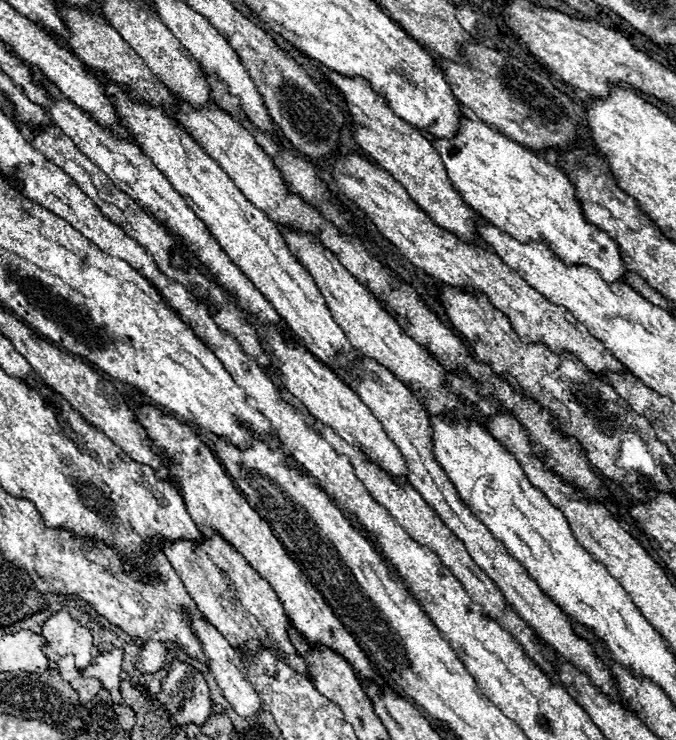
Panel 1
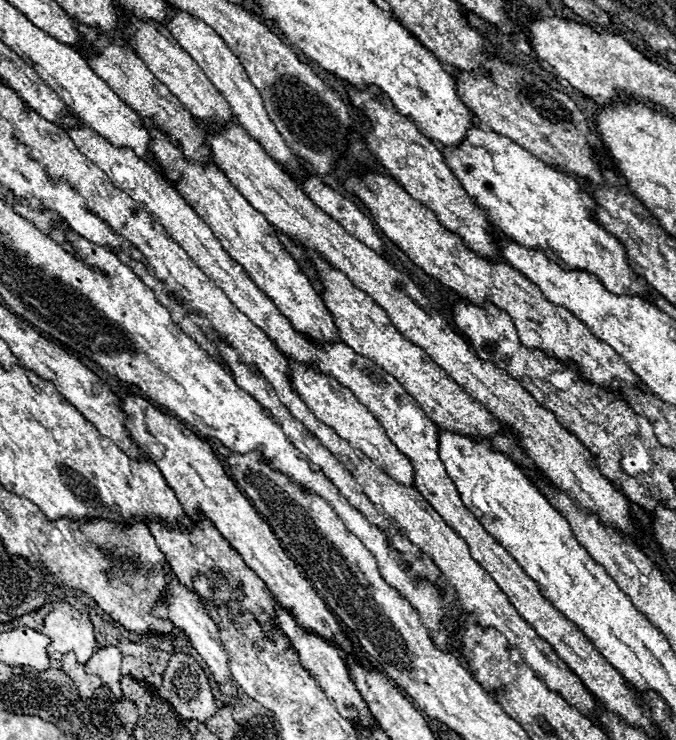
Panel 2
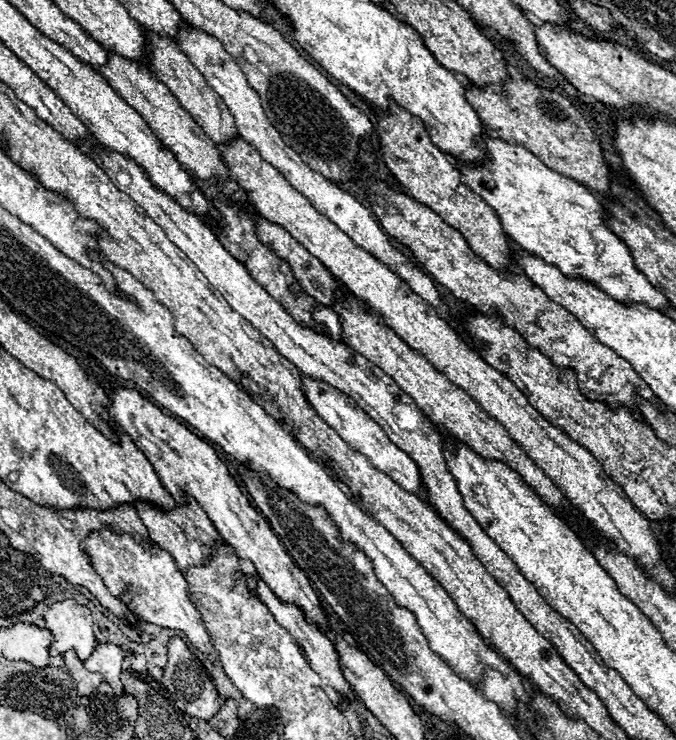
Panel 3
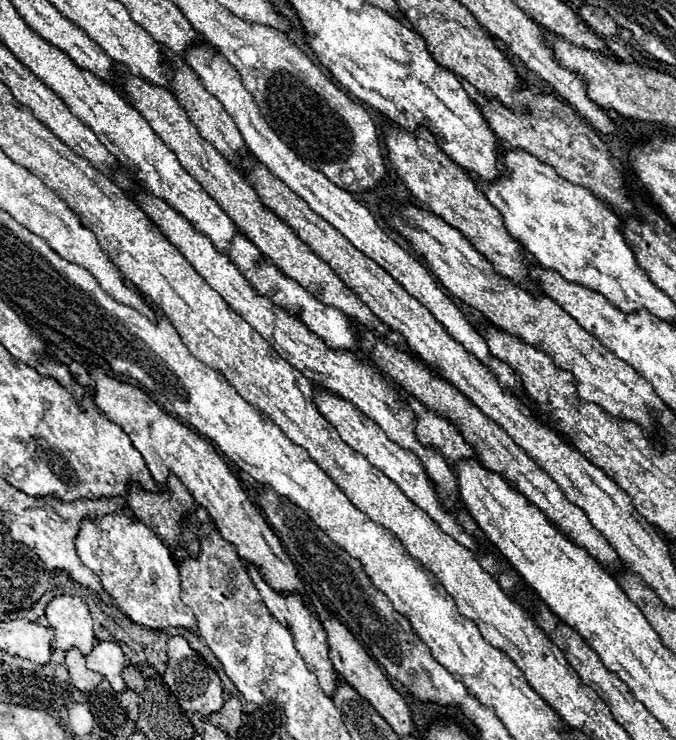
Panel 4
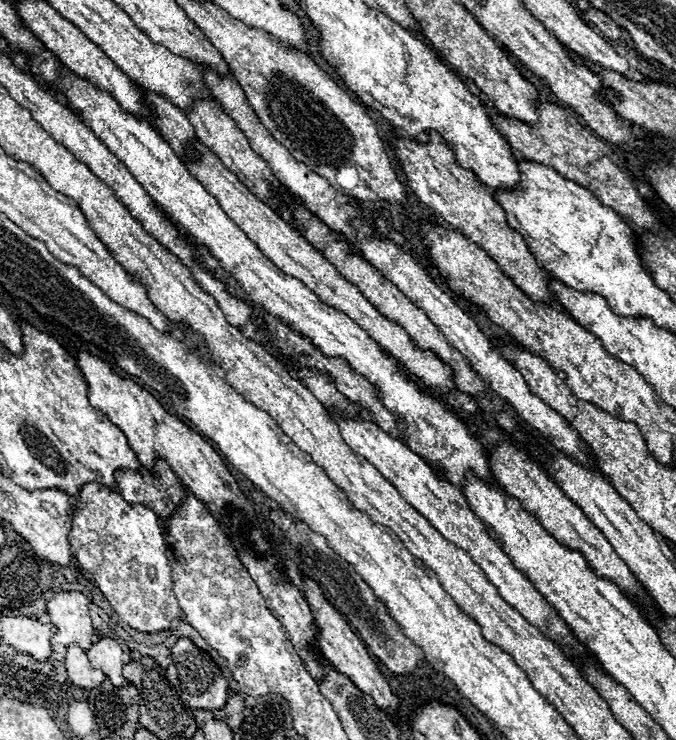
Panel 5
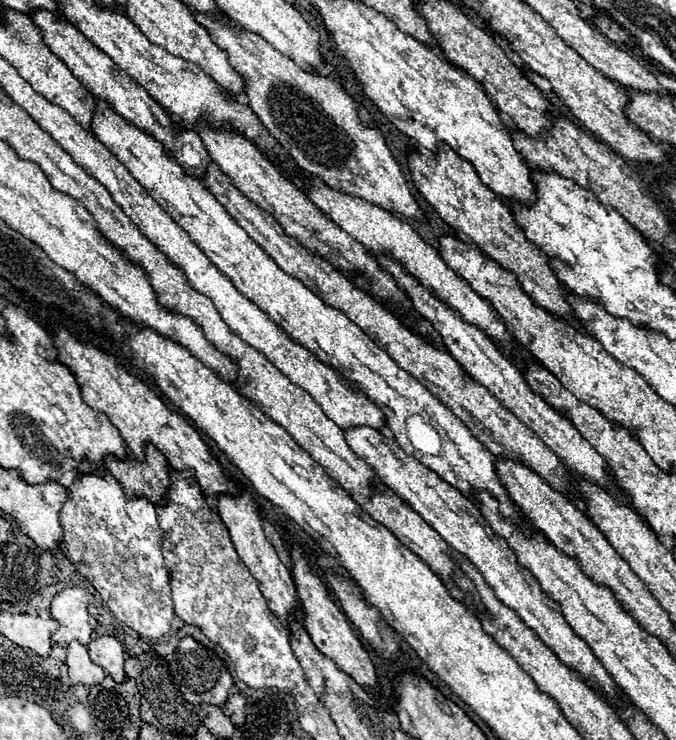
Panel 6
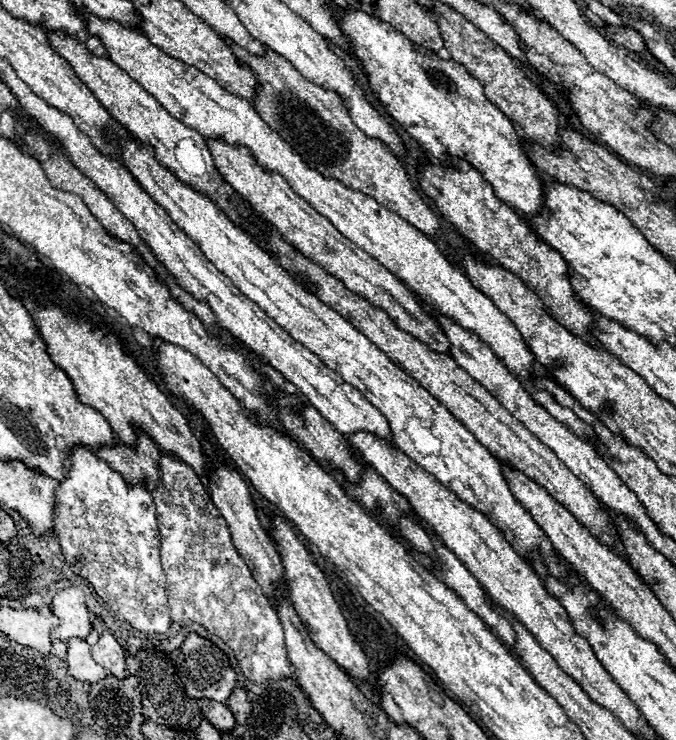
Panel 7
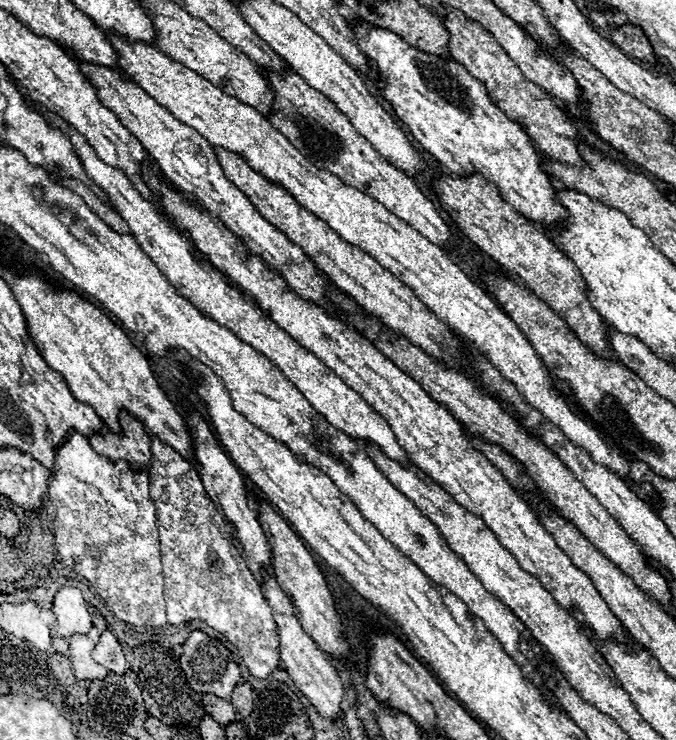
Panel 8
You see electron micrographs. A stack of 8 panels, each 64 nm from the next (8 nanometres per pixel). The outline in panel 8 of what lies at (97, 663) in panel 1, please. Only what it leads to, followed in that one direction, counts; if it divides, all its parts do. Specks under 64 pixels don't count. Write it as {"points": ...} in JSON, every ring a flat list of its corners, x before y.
{"points":[[110,630,102,632,98,644,92,650,92,658,98,664,104,664,104,668,108,668,110,672,116,672,116,674,128,672,128,662,124,658,124,650]]}

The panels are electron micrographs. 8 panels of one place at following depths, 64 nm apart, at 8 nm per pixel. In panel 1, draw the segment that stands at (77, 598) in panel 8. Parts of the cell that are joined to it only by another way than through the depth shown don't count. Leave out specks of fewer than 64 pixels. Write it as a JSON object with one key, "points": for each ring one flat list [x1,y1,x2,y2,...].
{"points":[[66,610,50,616,42,626,42,636,46,638,44,654,54,662,56,658,72,654,76,658,76,668,84,670,94,652,94,638,90,630,82,628,76,620,70,618]]}

